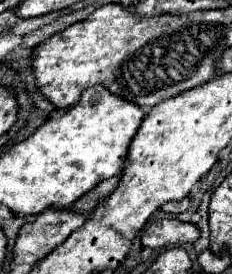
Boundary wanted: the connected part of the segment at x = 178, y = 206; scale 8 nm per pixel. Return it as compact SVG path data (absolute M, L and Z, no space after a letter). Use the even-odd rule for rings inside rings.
M186 197L186 199L182 199L182 201L168 201L168 203L164 203L160 209L166 211L166 213L182 213L182 211L186 211L188 207L190 207L190 199Z

